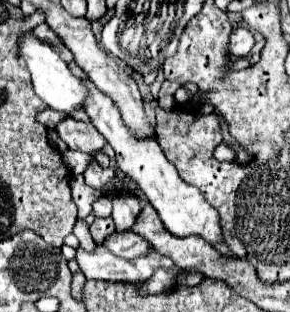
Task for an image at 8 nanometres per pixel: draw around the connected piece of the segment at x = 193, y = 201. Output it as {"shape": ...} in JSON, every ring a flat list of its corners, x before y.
{"shape":[[85,81,85,83,91,87,91,97,89,97,87,105,85,105,87,115,91,117,93,125,103,133,107,143,115,149,119,169,139,185,139,189,145,193,145,197,149,199,151,207,157,211,159,219,163,221,165,229,171,235,177,235,177,237,199,235,213,247,223,243,223,233,221,233,221,225,219,225,219,213,203,199,201,191,197,187,191,187,189,183,185,183,179,177,177,169,165,157,165,153,161,151,157,141,153,141,153,139,147,139,147,141,135,139,129,133,129,129,123,125,121,115,119,115,117,107,113,105,113,101,109,101,109,97,99,93,99,89,95,89,95,85,91,81]]}

